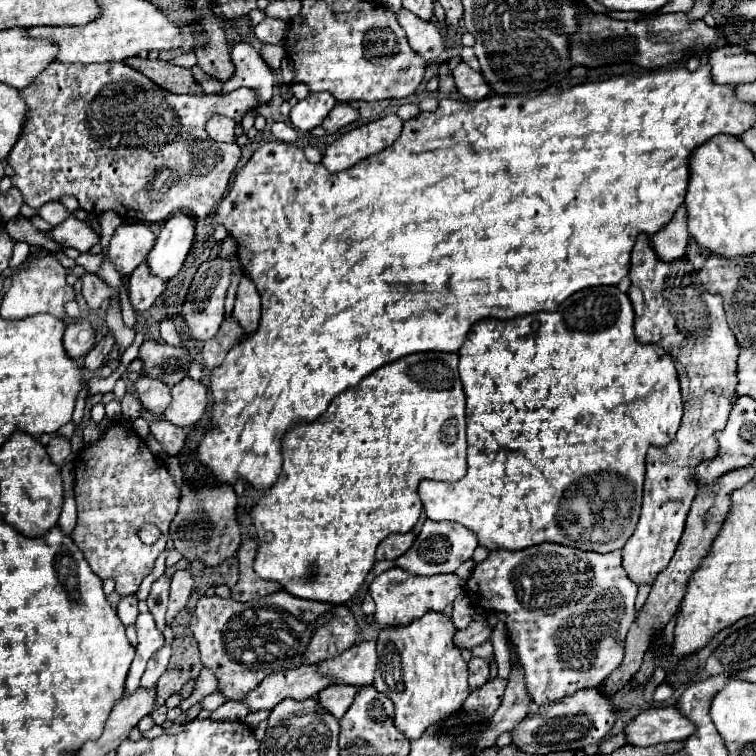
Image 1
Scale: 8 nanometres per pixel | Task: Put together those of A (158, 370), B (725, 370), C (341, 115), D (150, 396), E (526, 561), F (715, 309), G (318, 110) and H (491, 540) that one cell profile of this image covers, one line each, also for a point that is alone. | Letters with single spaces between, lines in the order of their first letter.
A
B F
C
D
E
G
H

